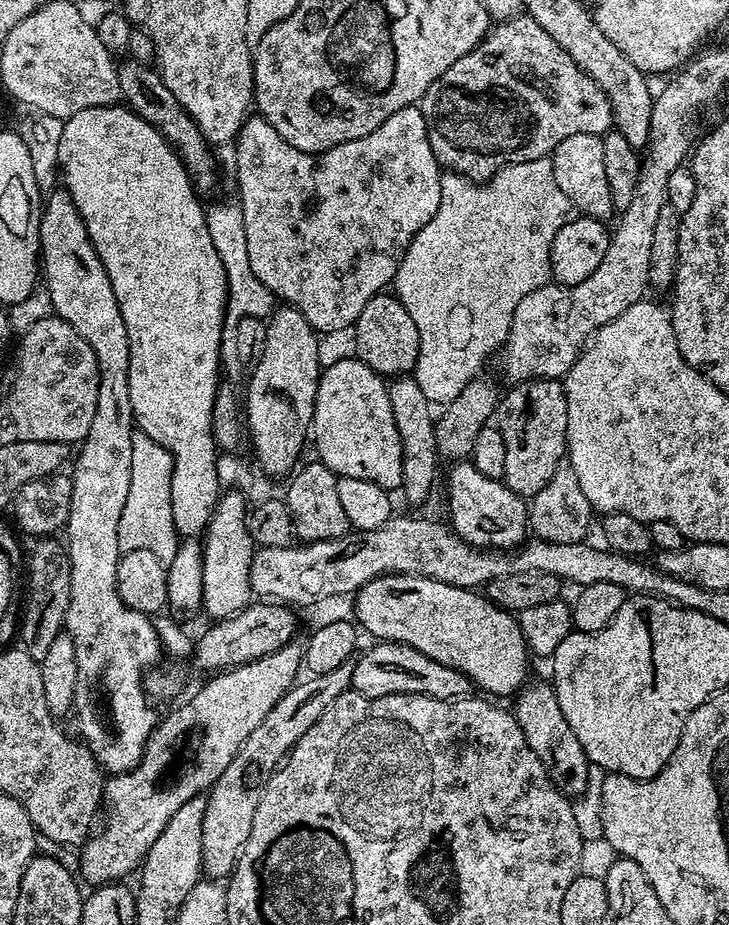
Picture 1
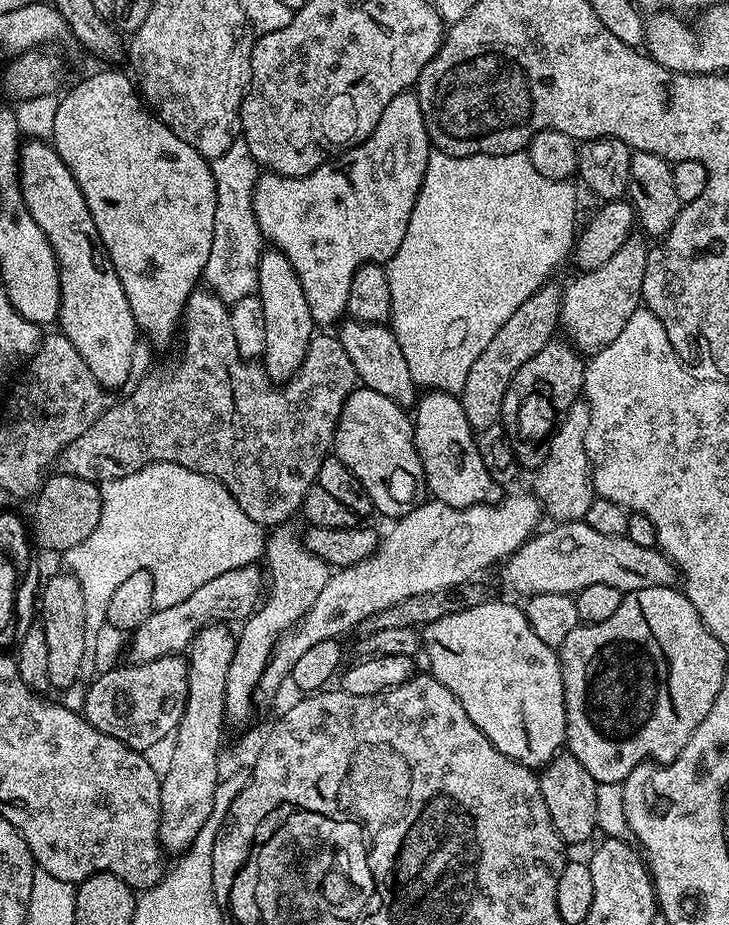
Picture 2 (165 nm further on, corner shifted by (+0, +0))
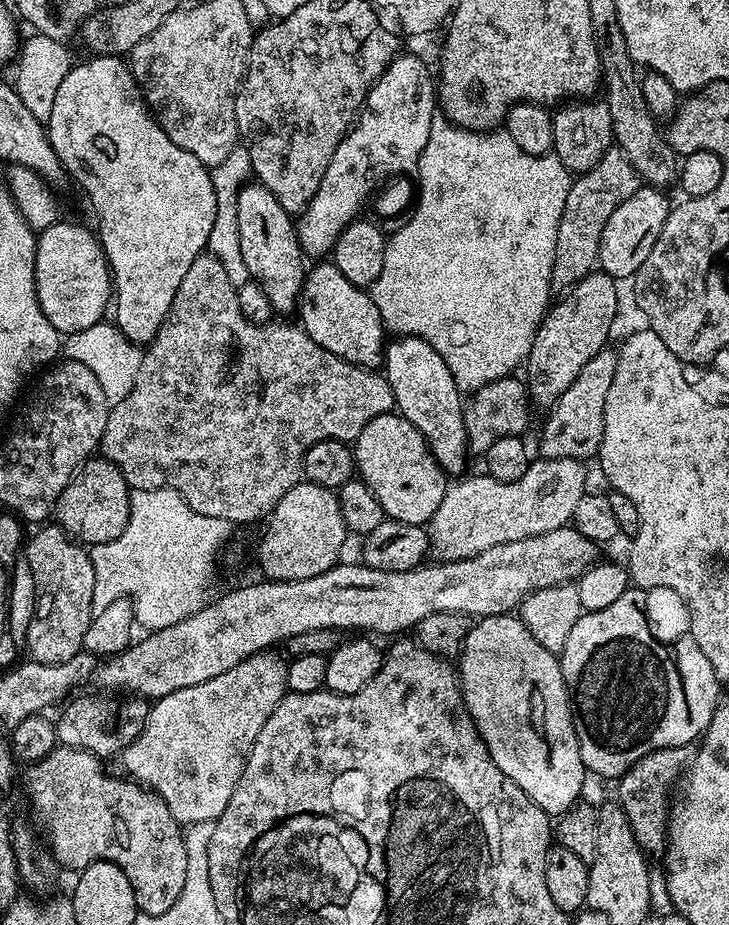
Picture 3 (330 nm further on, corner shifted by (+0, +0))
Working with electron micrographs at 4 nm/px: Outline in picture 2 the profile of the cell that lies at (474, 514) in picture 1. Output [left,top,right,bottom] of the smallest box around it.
[412,391,505,508]

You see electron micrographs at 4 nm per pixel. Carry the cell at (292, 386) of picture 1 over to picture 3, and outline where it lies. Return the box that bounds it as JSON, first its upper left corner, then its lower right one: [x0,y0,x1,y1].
[237,182,306,313]

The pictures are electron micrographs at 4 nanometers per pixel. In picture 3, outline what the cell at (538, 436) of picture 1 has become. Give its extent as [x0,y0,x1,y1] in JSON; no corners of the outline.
[526,270,620,406]

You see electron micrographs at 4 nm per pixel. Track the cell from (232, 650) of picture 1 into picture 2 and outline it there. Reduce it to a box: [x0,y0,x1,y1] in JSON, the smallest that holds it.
[82,655,188,752]

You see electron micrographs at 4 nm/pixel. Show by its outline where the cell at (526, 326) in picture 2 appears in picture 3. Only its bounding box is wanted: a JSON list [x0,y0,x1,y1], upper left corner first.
[552,146,642,290]

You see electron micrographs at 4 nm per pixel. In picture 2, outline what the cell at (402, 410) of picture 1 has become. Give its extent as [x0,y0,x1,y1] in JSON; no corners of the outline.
[338,319,418,409]

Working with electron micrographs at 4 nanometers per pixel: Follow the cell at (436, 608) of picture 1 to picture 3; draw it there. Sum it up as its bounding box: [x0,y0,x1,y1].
[458,615,586,818]

